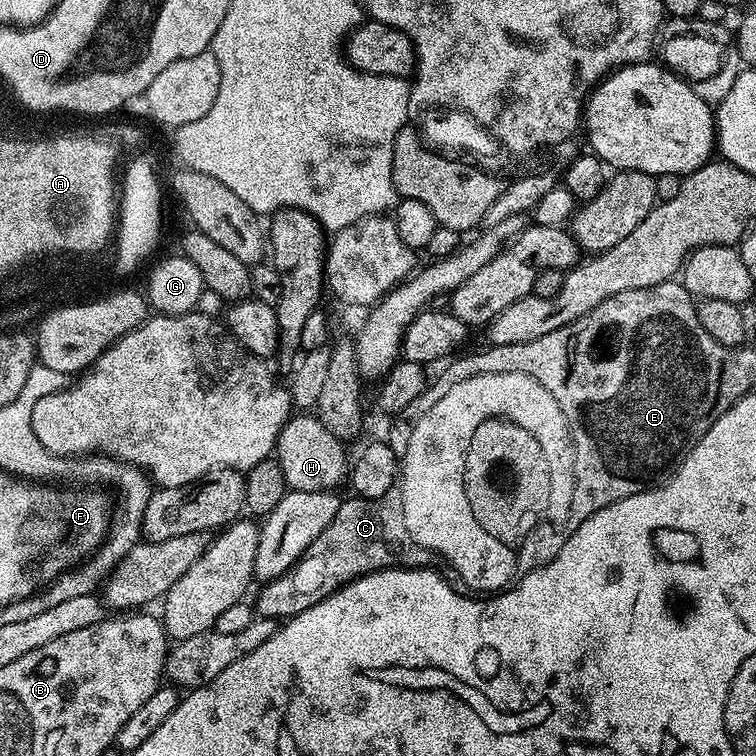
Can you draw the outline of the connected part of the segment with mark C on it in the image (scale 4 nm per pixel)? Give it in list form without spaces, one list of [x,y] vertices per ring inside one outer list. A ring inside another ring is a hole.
[[[395,486],[382,497],[373,500],[341,499],[338,514],[330,518],[330,526],[314,538],[302,558],[289,572],[267,581],[254,599],[257,617],[265,616],[277,622],[302,614],[310,606],[322,602],[352,580],[384,568],[430,568],[435,565],[434,554],[426,546],[418,546],[406,530],[402,514],[402,490]]]

